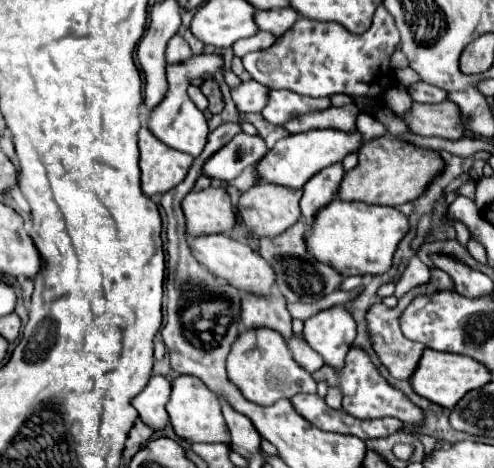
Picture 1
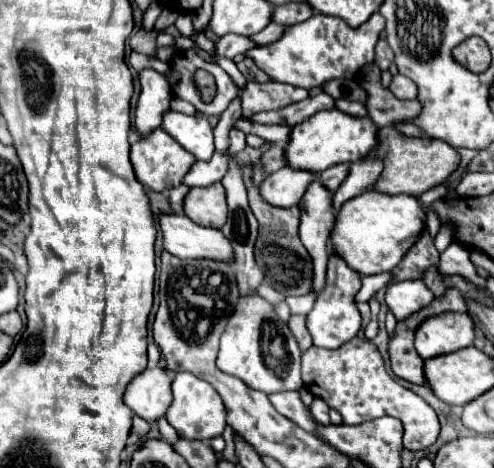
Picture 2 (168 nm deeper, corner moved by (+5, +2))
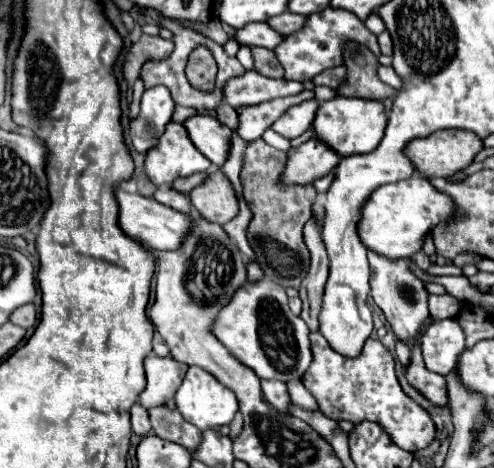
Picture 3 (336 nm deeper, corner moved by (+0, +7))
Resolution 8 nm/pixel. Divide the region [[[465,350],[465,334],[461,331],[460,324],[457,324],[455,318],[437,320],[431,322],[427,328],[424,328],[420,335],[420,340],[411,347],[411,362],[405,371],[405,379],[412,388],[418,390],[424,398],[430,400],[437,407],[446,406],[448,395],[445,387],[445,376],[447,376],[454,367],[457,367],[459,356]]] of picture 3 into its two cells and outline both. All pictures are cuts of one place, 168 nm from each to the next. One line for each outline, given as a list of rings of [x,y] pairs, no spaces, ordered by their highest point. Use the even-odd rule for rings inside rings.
[[[455,318],[431,322],[424,328],[420,341],[426,368],[444,377],[457,367],[458,358],[465,350],[465,334]]]
[[[417,340],[411,347],[411,362],[405,371],[405,379],[412,388],[418,390],[424,398],[437,407],[446,406],[448,395],[445,377],[426,368],[420,349],[421,341]]]

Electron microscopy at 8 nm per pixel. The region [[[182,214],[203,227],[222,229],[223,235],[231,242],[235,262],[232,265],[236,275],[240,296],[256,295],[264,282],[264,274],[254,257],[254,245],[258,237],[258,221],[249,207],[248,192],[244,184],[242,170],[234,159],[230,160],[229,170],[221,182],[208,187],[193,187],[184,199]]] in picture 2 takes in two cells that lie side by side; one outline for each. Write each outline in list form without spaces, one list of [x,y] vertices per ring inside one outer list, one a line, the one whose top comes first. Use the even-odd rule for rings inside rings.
[[[234,159],[230,160],[226,177],[223,177],[220,183],[225,188],[228,206],[228,218],[221,229],[223,235],[227,236],[227,240],[233,246],[235,262],[232,269],[234,269],[236,275],[238,291],[240,296],[256,295],[257,289],[264,282],[263,271],[258,267],[254,257],[254,245],[258,237],[258,221],[249,207],[248,192],[244,184],[242,170]]]
[[[223,185],[193,187],[184,199],[182,214],[203,227],[223,227],[228,218],[226,192]]]

